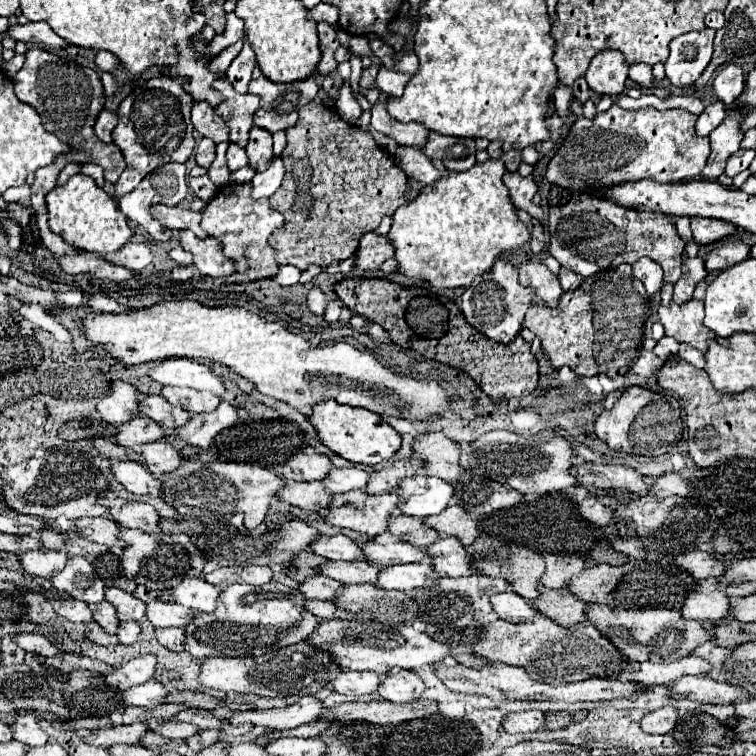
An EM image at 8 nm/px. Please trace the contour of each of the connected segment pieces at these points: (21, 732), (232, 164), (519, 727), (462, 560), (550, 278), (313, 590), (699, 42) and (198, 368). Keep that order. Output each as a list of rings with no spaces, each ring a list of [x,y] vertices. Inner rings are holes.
[[[20,712],[16,720],[10,724],[10,728],[12,728],[14,740],[26,746],[44,746],[50,740],[50,736],[44,730],[40,730],[36,716],[28,712]]]
[[[230,144],[228,154],[226,154],[226,160],[228,160],[228,168],[230,168],[230,172],[234,172],[234,170],[238,170],[238,168],[242,168],[242,166],[248,164],[246,152],[244,152],[240,146],[234,146],[234,144]]]
[[[526,710],[526,712],[510,712],[502,718],[502,728],[510,734],[518,732],[534,732],[544,728],[544,712],[540,710]]]
[[[438,538],[424,548],[426,556],[432,560],[432,568],[442,576],[470,576],[472,556],[456,538]]]
[[[528,262],[522,264],[518,268],[520,272],[520,284],[522,286],[530,286],[536,290],[536,294],[550,306],[556,308],[558,300],[562,296],[562,286],[556,278],[556,274],[552,274],[542,262]]]
[[[312,574],[304,582],[298,584],[298,592],[304,594],[304,598],[308,598],[308,600],[312,600],[312,598],[330,600],[330,598],[334,598],[334,590],[338,590],[338,586],[342,586],[342,584],[338,584],[330,578],[322,578],[320,574]]]
[[[702,28],[698,32],[686,32],[670,42],[670,56],[664,64],[666,78],[670,80],[670,84],[674,84],[678,88],[686,88],[686,86],[692,86],[700,78],[700,74],[704,72],[704,68],[708,66],[708,62],[712,58],[712,40],[714,40],[714,30]]]
[[[170,358],[148,370],[148,376],[162,386],[186,386],[194,390],[208,390],[216,396],[224,394],[224,382],[208,366],[186,360]]]

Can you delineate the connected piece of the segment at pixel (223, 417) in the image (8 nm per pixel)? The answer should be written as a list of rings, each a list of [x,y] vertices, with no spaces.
[[[220,402],[220,406],[210,412],[210,414],[194,414],[184,426],[174,430],[172,434],[168,432],[166,438],[170,440],[182,440],[190,446],[206,450],[214,436],[238,422],[236,408],[230,406],[228,402]]]

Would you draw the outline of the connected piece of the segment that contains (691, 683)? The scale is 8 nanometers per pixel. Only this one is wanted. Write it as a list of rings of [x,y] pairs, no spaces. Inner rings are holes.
[[[704,674],[684,676],[668,686],[668,696],[674,700],[686,698],[686,700],[708,702],[708,704],[732,704],[734,698],[738,698],[738,694],[750,694],[750,692],[730,686],[726,682],[712,680]]]

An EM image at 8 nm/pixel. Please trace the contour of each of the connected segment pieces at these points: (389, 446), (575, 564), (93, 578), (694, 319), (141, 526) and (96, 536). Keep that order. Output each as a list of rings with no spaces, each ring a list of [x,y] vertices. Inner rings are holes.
[[[322,400],[320,404],[312,404],[312,414],[308,416],[310,424],[314,426],[314,430],[318,432],[318,440],[320,444],[328,446],[334,454],[342,456],[344,460],[352,462],[352,464],[378,464],[382,460],[392,458],[398,448],[400,448],[400,436],[396,434],[396,430],[392,426],[388,426],[386,422],[382,422],[382,418],[366,408],[354,408],[348,404],[338,404],[336,400]]]
[[[546,554],[546,572],[540,584],[546,588],[566,588],[566,582],[584,570],[584,562],[574,554]]]
[[[70,556],[64,570],[54,572],[50,582],[56,590],[66,592],[70,598],[82,600],[86,604],[104,600],[104,582],[94,574],[92,564],[84,556]]]
[[[690,300],[682,306],[672,302],[668,308],[660,306],[658,308],[658,318],[662,326],[666,328],[666,336],[676,338],[682,344],[688,344],[696,350],[706,352],[708,350],[708,340],[714,338],[710,330],[704,326],[704,302],[700,300]]]
[[[102,498],[98,504],[106,506],[110,510],[110,518],[122,526],[122,528],[138,528],[142,532],[154,534],[158,532],[158,512],[144,502],[130,502],[124,498]]]
[[[106,516],[76,520],[74,530],[76,530],[78,536],[82,536],[86,540],[92,540],[96,544],[102,544],[106,548],[122,548],[122,540],[118,538],[120,530]]]

